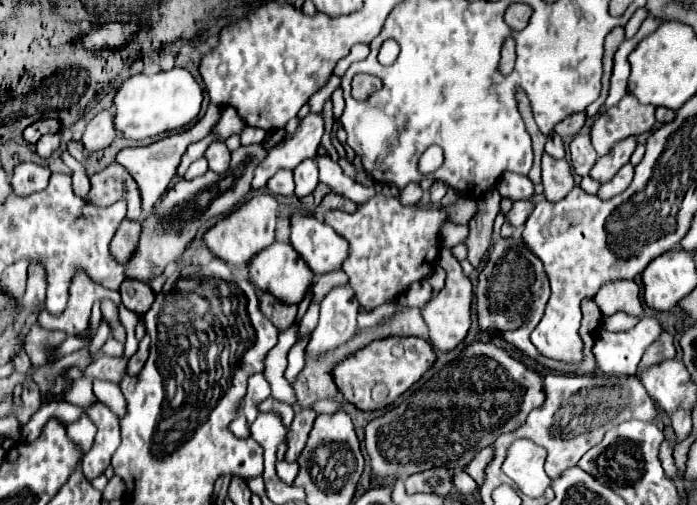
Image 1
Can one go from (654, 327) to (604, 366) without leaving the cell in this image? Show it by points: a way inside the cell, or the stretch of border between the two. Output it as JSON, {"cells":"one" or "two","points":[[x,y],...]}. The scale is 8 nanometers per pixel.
{"cells":"one","points":[[632,345]]}

